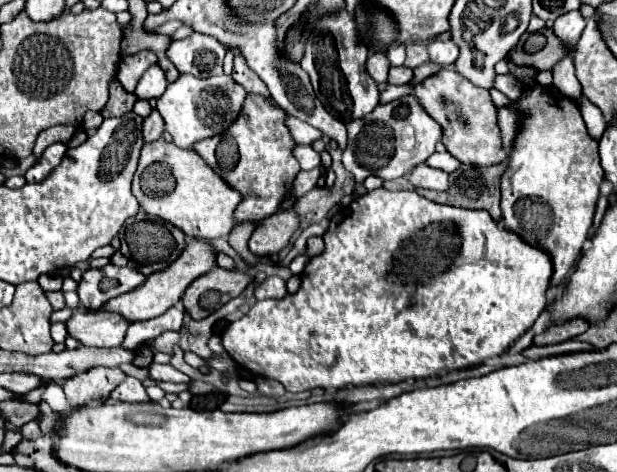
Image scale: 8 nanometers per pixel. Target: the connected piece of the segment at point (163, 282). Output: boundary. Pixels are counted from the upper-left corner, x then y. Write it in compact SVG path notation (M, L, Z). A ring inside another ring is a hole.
M191 240L191 242L187 242L185 250L179 254L177 262L173 262L173 266L167 266L165 270L159 270L157 274L147 276L147 282L141 288L135 288L135 290L127 292L127 294L121 294L121 296L109 300L101 310L113 310L113 312L121 314L127 322L139 322L139 320L157 318L157 316L165 314L173 304L177 304L181 300L183 292L187 290L187 286L195 278L207 274L213 266L215 266L215 250L207 242Z

